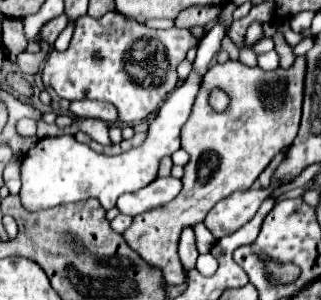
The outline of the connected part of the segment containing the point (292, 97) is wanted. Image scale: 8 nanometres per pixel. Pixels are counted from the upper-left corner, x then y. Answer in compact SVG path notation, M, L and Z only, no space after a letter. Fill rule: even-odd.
M299 56L289 70L277 68L265 72L261 68L249 68L239 60L213 64L207 70L191 116L181 130L181 148L189 154L189 162L181 178L183 188L179 196L159 208L135 216L131 228L123 232L123 238L141 258L163 270L165 284L187 282L187 274L177 254L181 230L203 222L207 212L229 194L249 190L273 156L283 152L295 140L301 124L305 74L305 56ZM211 88L225 88L225 92L229 92L231 104L225 112L215 112L209 106L207 96Z

